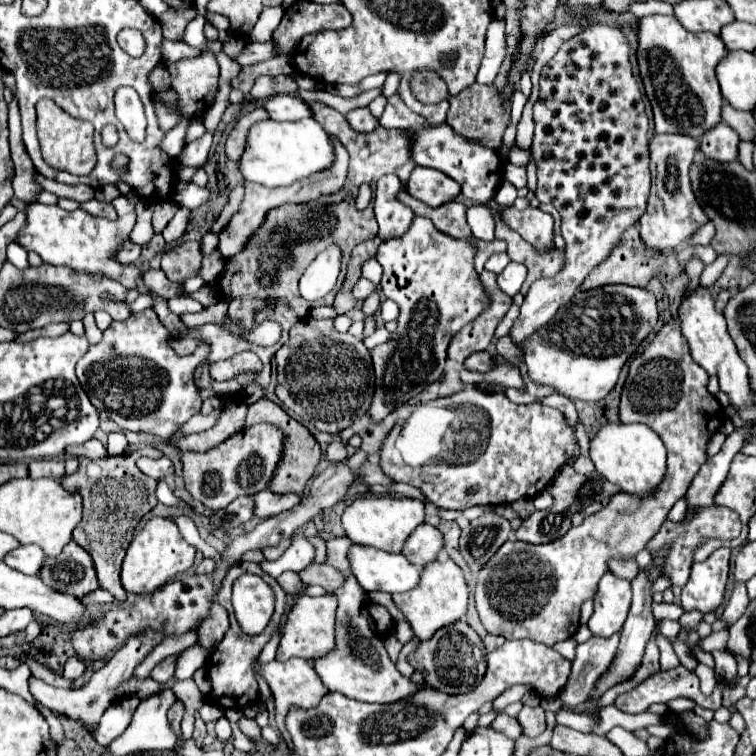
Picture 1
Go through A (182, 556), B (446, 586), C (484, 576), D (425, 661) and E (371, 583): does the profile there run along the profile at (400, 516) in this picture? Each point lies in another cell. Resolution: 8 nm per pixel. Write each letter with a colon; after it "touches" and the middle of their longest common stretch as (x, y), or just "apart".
A: apart
B: apart
C: apart
D: apart
E: touches (376, 548)

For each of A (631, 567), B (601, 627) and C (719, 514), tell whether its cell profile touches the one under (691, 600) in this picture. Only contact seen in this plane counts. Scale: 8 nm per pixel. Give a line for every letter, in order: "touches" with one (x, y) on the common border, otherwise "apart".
A: apart
B: apart
C: touches (689, 575)

